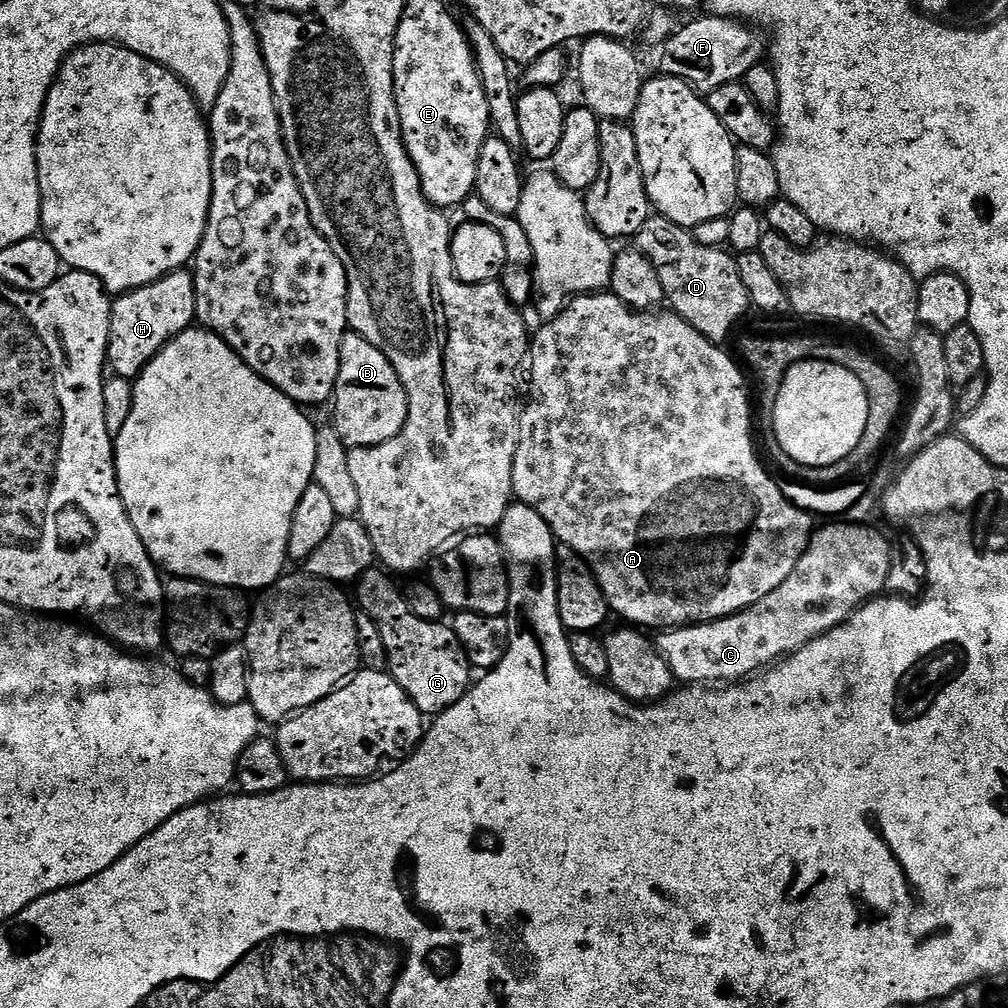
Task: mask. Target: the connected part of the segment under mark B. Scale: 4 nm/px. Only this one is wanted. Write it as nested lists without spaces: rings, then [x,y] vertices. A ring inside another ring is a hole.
[[[355,334],[344,337],[340,380],[336,384],[334,405],[336,404],[336,422],[340,426],[339,439],[349,449],[391,445],[408,425],[408,391],[404,389],[402,378],[394,370],[392,361],[392,357],[378,346],[366,342],[366,338]]]

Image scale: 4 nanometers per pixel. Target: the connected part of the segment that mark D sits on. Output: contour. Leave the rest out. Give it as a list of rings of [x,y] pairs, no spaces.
[[[659,214],[653,215],[648,224],[642,226],[640,233],[634,237],[634,244],[641,254],[650,258],[654,270],[658,270],[671,311],[694,326],[694,330],[707,340],[723,345],[732,327],[750,312],[750,301],[738,274],[736,256],[724,248],[702,246],[689,229]]]

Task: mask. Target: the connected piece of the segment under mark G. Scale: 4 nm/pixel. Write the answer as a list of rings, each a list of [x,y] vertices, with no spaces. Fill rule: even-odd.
[[[373,570],[361,576],[360,604],[363,615],[374,621],[388,651],[390,674],[406,690],[425,717],[435,718],[465,696],[474,683],[474,669],[458,642],[456,632],[444,622],[426,622],[412,612],[407,595],[396,589],[393,577],[384,570]]]

